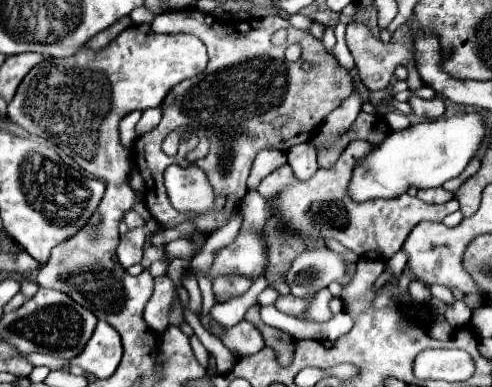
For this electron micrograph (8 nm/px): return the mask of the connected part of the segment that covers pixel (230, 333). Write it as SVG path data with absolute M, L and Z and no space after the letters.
M242 320L240 324L236 324L232 328L226 328L222 342L232 350L232 354L236 358L246 356L246 354L254 354L264 348L264 338L262 338L260 330L246 320Z

